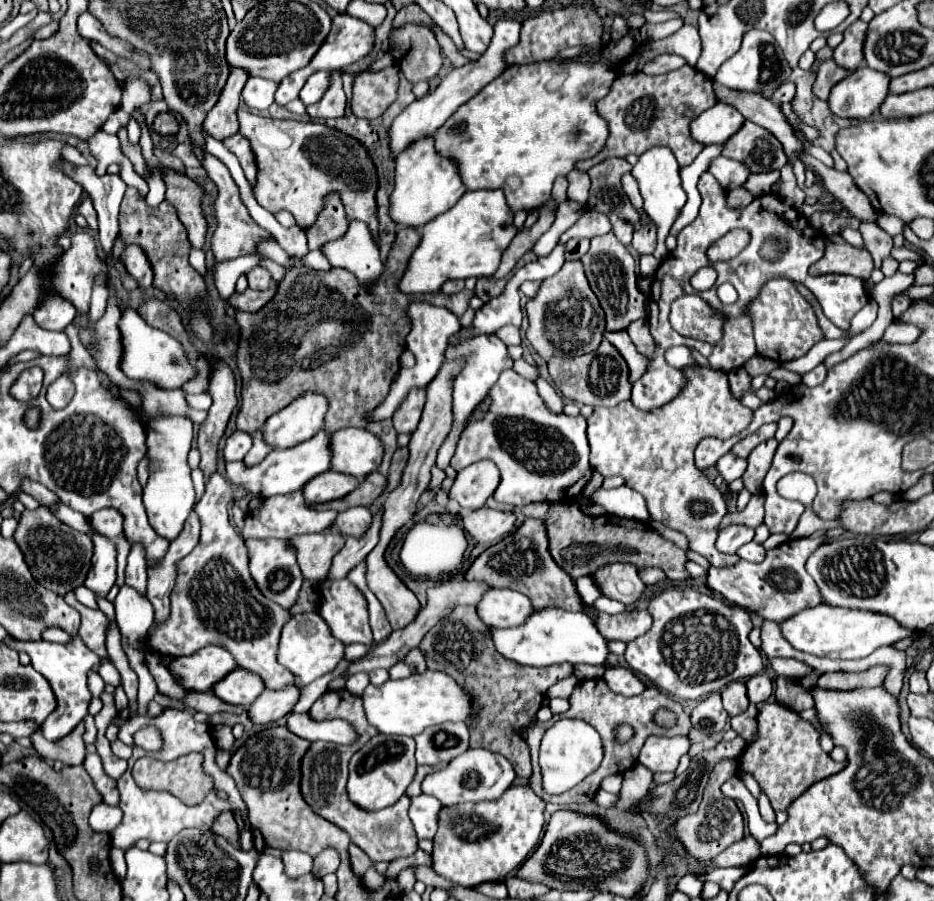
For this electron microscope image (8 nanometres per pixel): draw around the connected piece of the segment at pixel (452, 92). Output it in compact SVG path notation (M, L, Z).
M499 18L495 22L495 34L491 38L491 44L489 48L485 50L485 54L475 60L475 62L469 62L461 68L455 68L451 70L445 80L433 90L429 92L427 96L415 100L413 104L409 104L391 124L389 128L389 150L391 150L391 158L397 160L397 154L401 154L401 150L409 148L413 142L421 140L421 138L427 138L431 136L441 124L447 122L447 118L461 106L465 104L469 98L473 98L483 86L487 86L491 80L495 80L497 76L501 76L501 72L507 68L505 62L503 62L503 52L511 46L515 46L519 42L519 30L521 30L521 24L517 20L511 20L511 18Z

